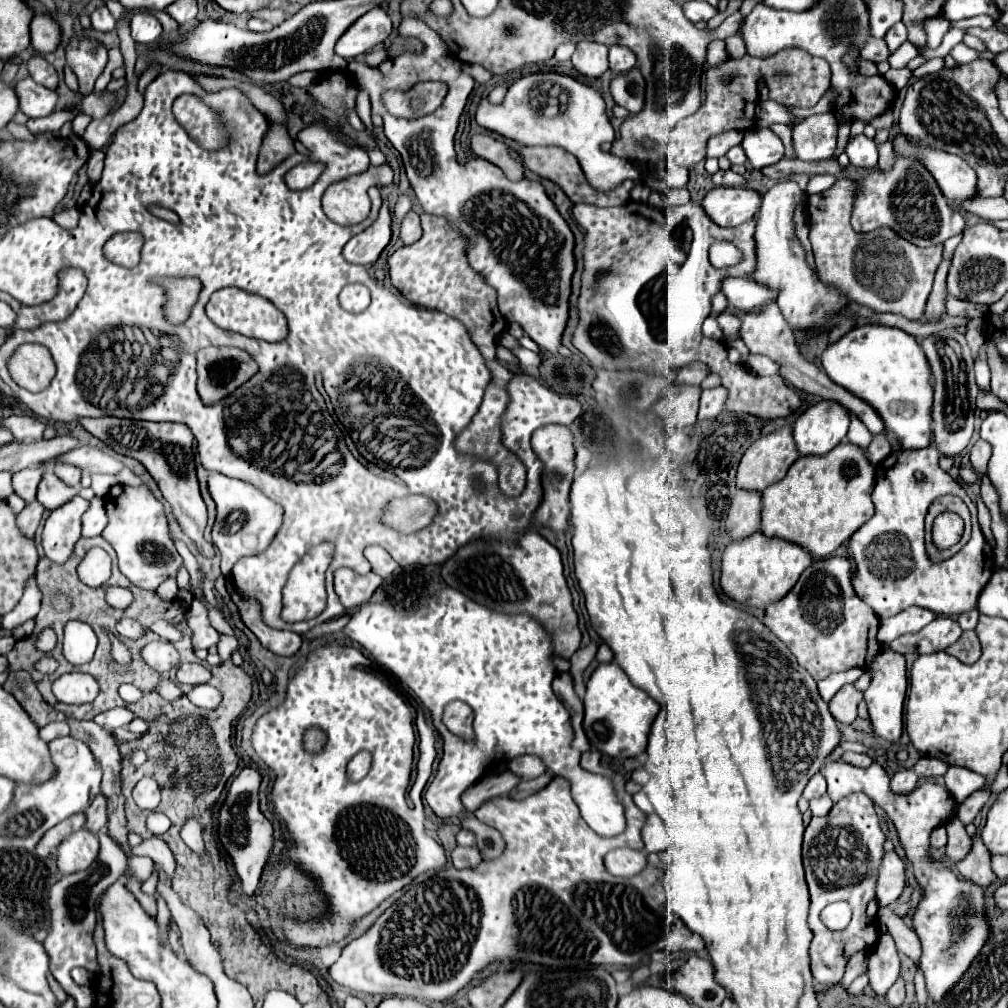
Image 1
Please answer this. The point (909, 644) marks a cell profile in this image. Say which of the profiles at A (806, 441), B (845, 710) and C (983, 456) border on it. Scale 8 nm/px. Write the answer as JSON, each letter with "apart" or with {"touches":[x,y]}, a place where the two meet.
{"A":"apart","B":"apart","C":"apart"}

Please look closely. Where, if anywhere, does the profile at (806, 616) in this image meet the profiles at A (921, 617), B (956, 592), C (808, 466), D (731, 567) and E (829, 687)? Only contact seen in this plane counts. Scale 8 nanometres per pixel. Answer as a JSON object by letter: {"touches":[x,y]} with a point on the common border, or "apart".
{"A":{"touches":[877,634]},"B":{"touches":[857,593]},"C":{"touches":[824,557]},"D":{"touches":[792,587]},"E":{"touches":[841,671]}}

